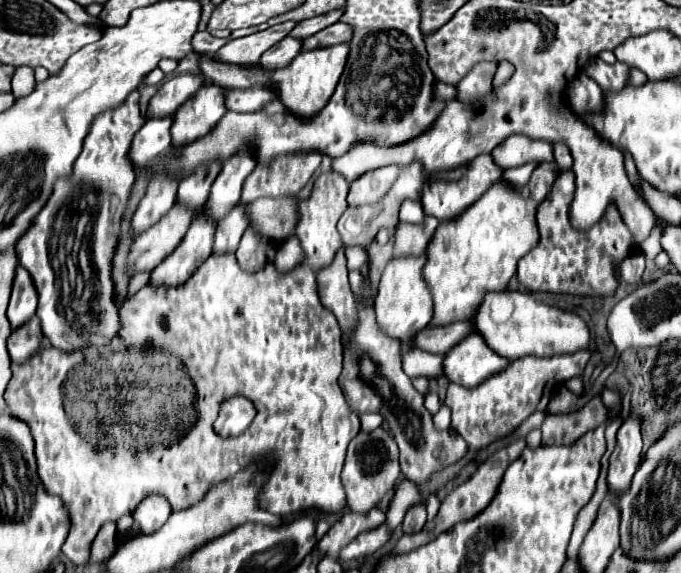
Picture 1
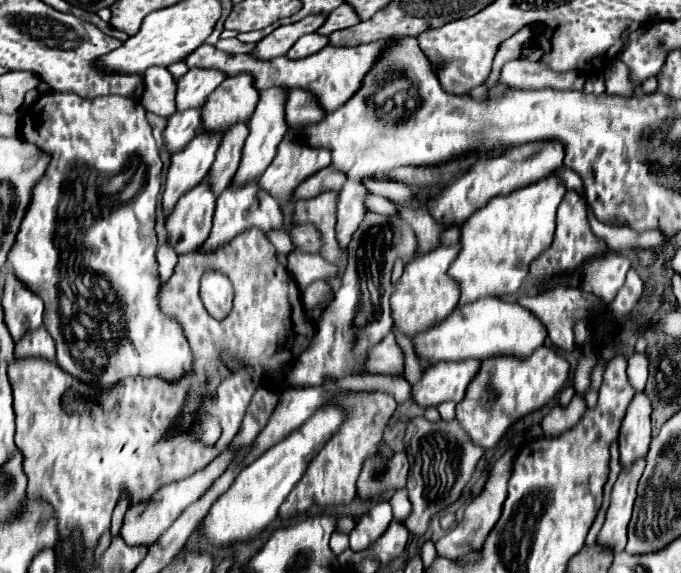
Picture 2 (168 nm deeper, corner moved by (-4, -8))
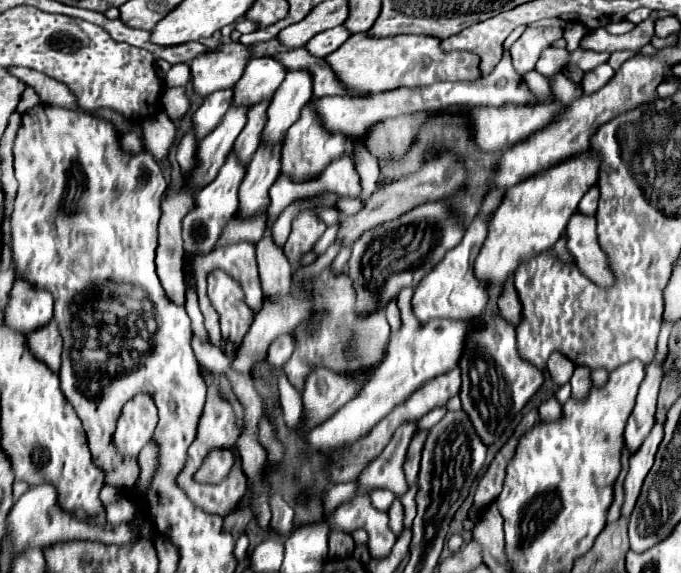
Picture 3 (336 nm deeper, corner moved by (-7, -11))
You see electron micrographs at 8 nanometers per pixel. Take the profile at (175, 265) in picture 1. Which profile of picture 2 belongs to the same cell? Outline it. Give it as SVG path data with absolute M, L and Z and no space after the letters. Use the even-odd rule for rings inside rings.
M258 179L254 181L248 181L246 185L242 187L236 187L234 183L230 183L222 195L218 197L216 201L216 213L214 213L214 227L212 227L212 233L208 237L208 241L200 247L202 251L210 251L210 249L216 249L218 245L224 245L228 243L232 237L236 237L238 233L250 229L250 227L256 227L264 233L268 231L276 231L276 229L282 229L282 209L280 209L280 203L270 197L264 189L258 187Z

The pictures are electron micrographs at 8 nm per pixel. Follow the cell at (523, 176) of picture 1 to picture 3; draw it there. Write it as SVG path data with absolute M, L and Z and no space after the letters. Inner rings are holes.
M591 186L585 192L585 196L581 198L581 202L579 202L579 212L593 216L595 214L595 208L597 208L597 200L599 200L599 188L597 186Z

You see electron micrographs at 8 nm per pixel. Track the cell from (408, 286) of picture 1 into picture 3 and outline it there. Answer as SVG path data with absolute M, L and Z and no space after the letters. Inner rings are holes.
M487 218L473 220L467 228L463 240L451 248L445 258L427 274L421 278L421 282L415 288L411 308L419 322L427 322L433 318L471 318L479 316L487 304L487 290L485 284L479 282L473 276L473 262L479 254L479 248L487 236Z

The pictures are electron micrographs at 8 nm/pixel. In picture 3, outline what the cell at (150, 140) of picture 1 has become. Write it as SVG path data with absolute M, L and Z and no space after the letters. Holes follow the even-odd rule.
M219 90L203 100L203 104L193 114L193 132L197 142L201 142L221 122L229 106L231 106L231 90Z

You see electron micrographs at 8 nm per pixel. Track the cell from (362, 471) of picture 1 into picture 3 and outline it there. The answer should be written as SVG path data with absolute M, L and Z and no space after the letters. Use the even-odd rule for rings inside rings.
M419 430L413 436L413 440L411 440L409 448L407 448L407 456L405 456L403 470L405 470L405 478L407 478L407 484L409 486L415 484L415 480L417 480L417 472L419 472L419 462L421 462L421 450L423 450L425 436L427 436L427 430Z

